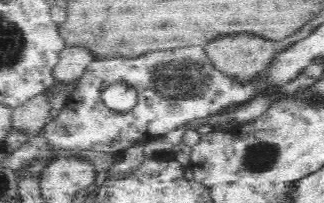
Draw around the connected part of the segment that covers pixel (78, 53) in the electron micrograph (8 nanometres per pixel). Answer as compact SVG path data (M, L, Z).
M66 46L66 49L60 52L58 63L54 65L54 78L64 83L79 79L95 58L94 54L84 47Z

